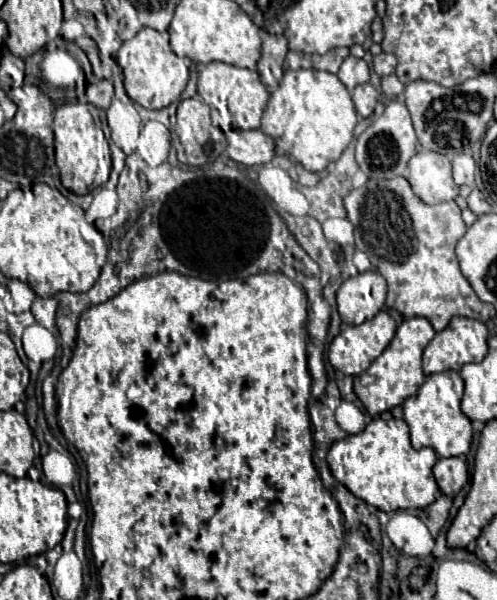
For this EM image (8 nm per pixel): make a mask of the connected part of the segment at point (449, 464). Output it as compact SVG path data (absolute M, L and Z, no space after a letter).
M439 458L433 466L433 476L445 496L457 494L469 482L467 464L463 458Z

